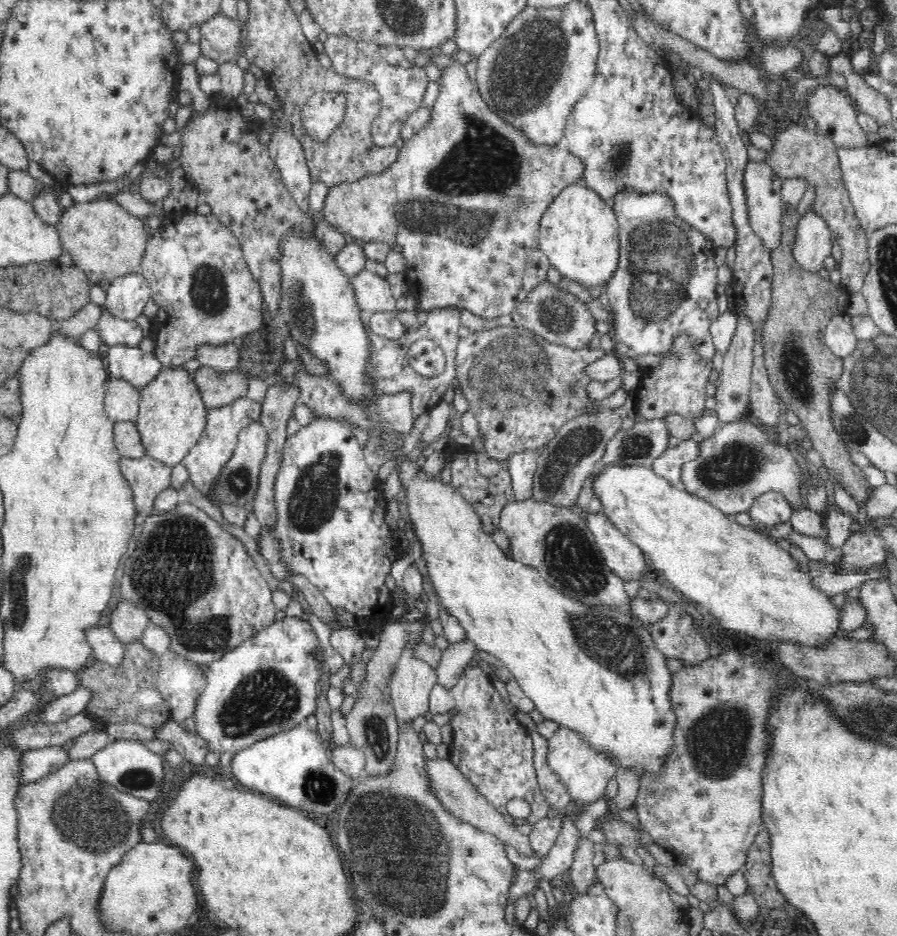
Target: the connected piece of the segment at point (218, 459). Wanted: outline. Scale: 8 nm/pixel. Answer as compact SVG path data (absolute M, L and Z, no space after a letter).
M247 396L239 398L237 401L226 406L218 407L207 412L207 425L202 433L201 439L190 448L186 457L182 460L184 468L188 470L190 484L206 498L210 500L216 508L220 508L222 516L226 522L244 527L246 514L244 507L236 504L230 504L217 498L217 484L224 470L224 467L232 459L234 449L237 445L237 439L240 430L248 424L258 421L260 418L260 403L251 401Z

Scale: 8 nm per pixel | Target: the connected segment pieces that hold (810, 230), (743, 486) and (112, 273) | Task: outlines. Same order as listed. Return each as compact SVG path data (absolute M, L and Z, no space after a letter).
M808 211L800 220L797 226L796 244L794 244L794 257L797 264L810 273L818 273L824 261L831 256L832 242L826 223Z
M744 420L727 424L716 429L710 438L701 439L700 445L702 456L683 464L680 480L690 494L708 501L725 515L747 512L754 498L768 490L779 490L792 509L805 506L798 489L801 469L784 447L786 444L770 443L760 427Z
M109 197L95 202L74 203L62 211L56 227L64 249L72 257L74 268L80 269L97 284L111 283L115 278L137 272L150 238L145 220L128 214Z

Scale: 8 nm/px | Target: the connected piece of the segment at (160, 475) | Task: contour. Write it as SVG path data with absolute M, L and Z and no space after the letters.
M149 455L140 459L120 456L119 467L132 486L135 507L149 516L154 499L171 487L171 467Z

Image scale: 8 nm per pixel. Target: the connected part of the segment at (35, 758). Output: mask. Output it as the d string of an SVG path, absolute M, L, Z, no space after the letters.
M71 742L32 749L25 758L23 778L28 783L36 782L67 765L71 760Z

